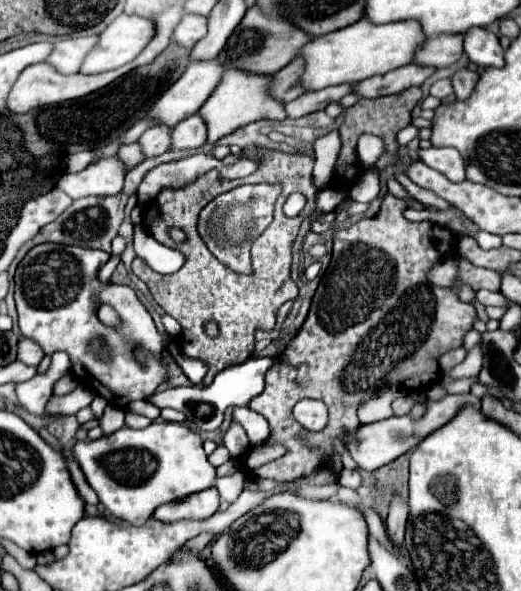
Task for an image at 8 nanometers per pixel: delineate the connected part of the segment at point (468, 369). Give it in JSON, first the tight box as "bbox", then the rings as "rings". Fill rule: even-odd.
{"bbox":[444,344,484,378],"rings":[[[476,344],[474,348],[470,348],[470,354],[466,356],[466,360],[458,364],[458,368],[454,368],[452,372],[444,372],[444,376],[452,376],[452,378],[478,376],[478,372],[482,370],[482,364],[484,364],[484,348],[482,344]]]}

